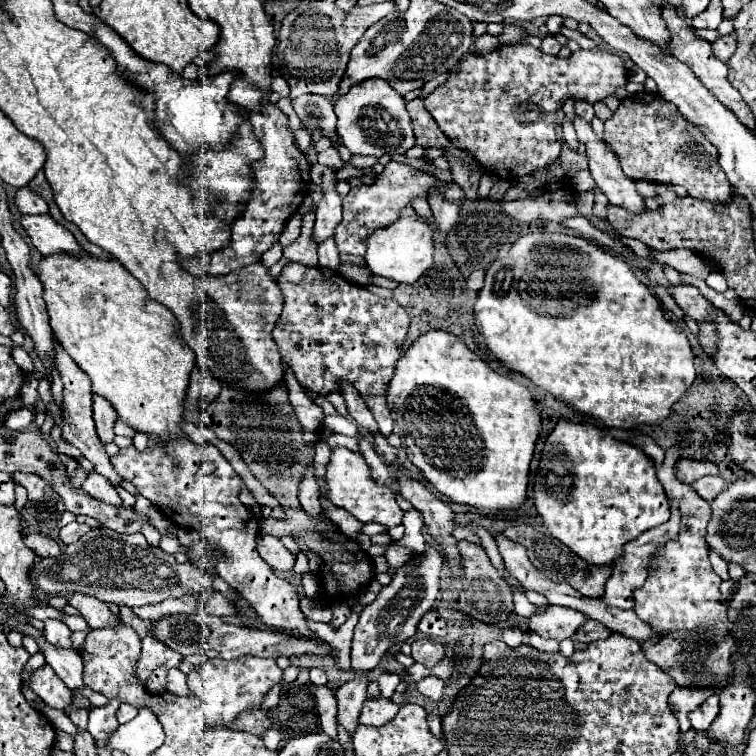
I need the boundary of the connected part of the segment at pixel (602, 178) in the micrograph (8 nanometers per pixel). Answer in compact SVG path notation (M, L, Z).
M574 117L574 129L580 143L586 145L586 155L590 159L590 171L596 179L596 187L608 197L608 201L634 215L646 211L644 197L636 191L634 181L624 175L616 155L606 149L606 143L596 139L592 125L580 117Z

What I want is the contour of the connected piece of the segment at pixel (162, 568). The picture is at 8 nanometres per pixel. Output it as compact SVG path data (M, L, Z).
M96 527L90 529L84 539L64 547L62 555L52 557L52 559L42 559L40 563L36 563L32 567L32 581L36 587L40 587L44 593L50 595L72 595L72 593L86 593L92 595L100 601L106 603L116 603L116 605L156 605L162 603L164 599L170 597L184 597L184 595L194 595L198 597L198 607L204 607L208 597L214 593L212 587L212 575L196 569L192 563L178 563L170 553L162 551L160 547L152 547L148 545L148 541L144 539L142 533L134 533L134 535L120 535L120 533L112 533L110 529L104 527Z

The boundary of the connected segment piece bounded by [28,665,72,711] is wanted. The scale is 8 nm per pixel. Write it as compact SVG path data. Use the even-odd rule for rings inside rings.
M48 665L34 671L28 685L48 707L64 711L72 703L72 691L68 691L68 687L60 681L60 677L56 677L56 673L52 673L52 669L48 669Z

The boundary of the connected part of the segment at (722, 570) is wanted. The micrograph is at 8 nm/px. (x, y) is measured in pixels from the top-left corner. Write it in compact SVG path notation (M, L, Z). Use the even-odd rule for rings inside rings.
M712 551L712 553L710 553L710 561L712 561L714 571L720 575L720 579L722 579L722 581L726 581L726 579L728 579L728 567L726 567L726 563L720 559L720 555Z

